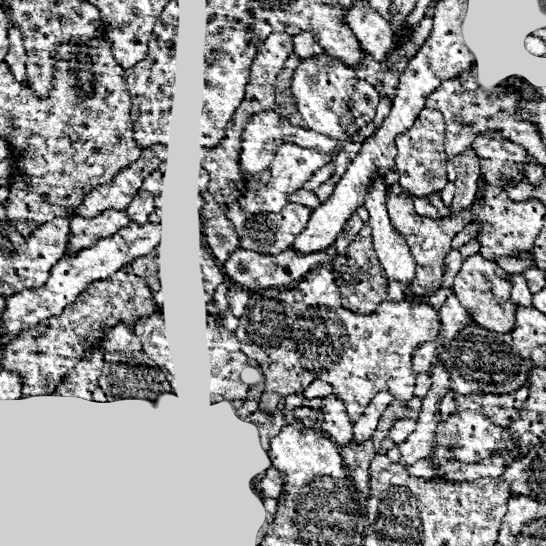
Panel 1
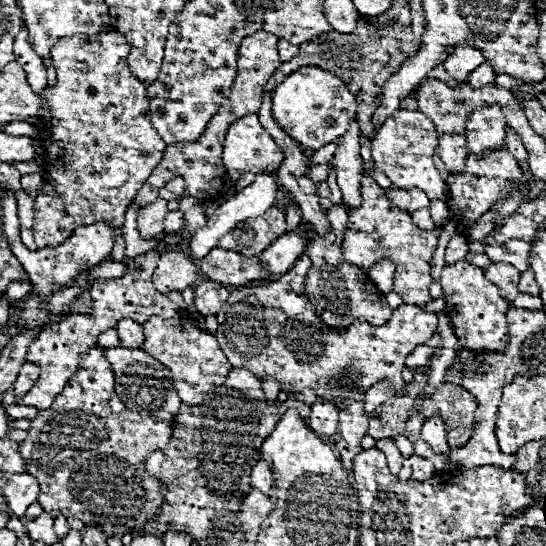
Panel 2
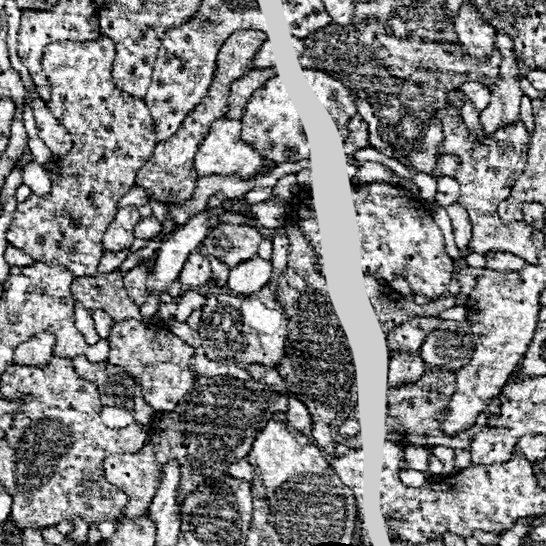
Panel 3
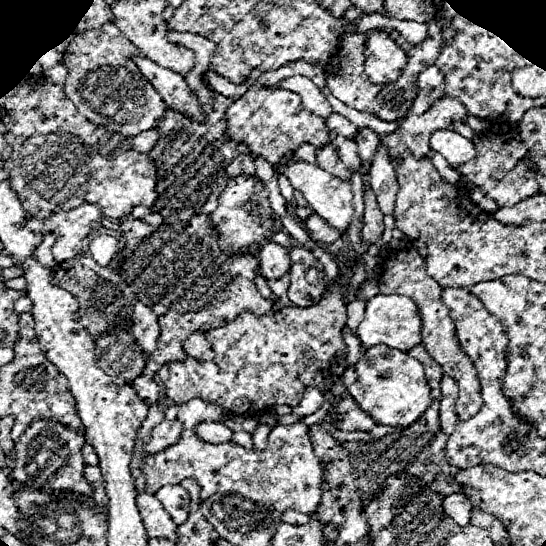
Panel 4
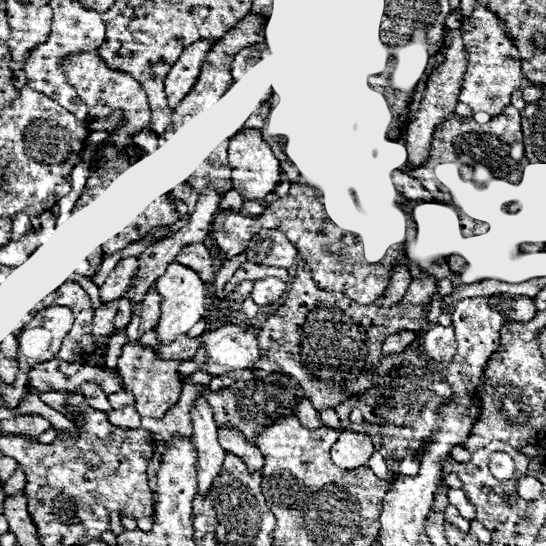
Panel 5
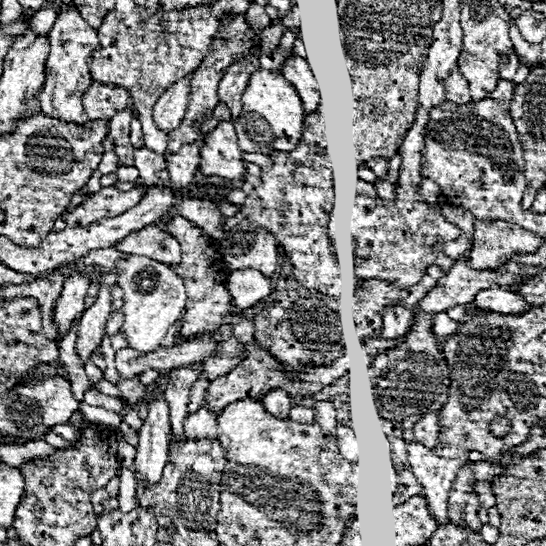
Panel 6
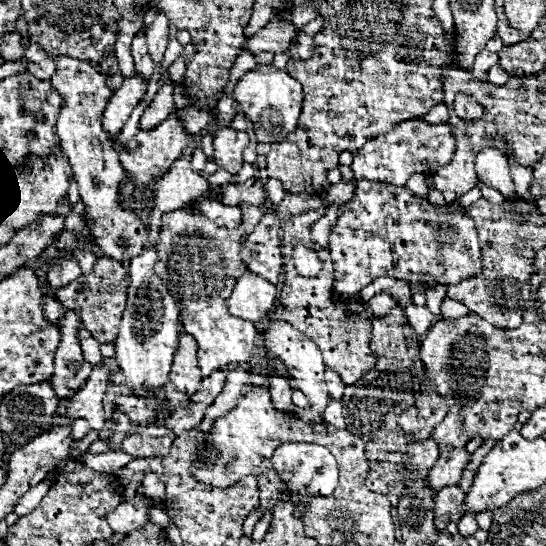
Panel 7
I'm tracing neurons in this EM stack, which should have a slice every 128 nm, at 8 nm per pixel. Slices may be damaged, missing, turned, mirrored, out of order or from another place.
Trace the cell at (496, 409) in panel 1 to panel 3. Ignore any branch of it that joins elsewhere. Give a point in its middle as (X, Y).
(410, 410)

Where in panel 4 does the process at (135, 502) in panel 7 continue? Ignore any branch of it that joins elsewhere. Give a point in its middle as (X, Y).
(138, 13)

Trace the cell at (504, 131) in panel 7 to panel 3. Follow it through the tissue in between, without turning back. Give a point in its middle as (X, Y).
(537, 184)

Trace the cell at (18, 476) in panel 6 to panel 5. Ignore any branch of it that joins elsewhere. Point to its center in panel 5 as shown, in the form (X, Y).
(20, 524)

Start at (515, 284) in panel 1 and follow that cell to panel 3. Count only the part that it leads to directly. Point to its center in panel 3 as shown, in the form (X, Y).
(505, 263)

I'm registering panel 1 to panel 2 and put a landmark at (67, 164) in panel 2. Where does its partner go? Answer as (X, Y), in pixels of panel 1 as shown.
(49, 164)

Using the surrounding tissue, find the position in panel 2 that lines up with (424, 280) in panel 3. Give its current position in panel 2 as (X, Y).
(406, 284)

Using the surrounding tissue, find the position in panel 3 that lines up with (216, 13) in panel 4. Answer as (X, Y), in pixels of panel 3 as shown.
(83, 481)

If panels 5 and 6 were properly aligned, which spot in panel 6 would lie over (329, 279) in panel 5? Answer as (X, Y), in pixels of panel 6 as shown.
(315, 272)

